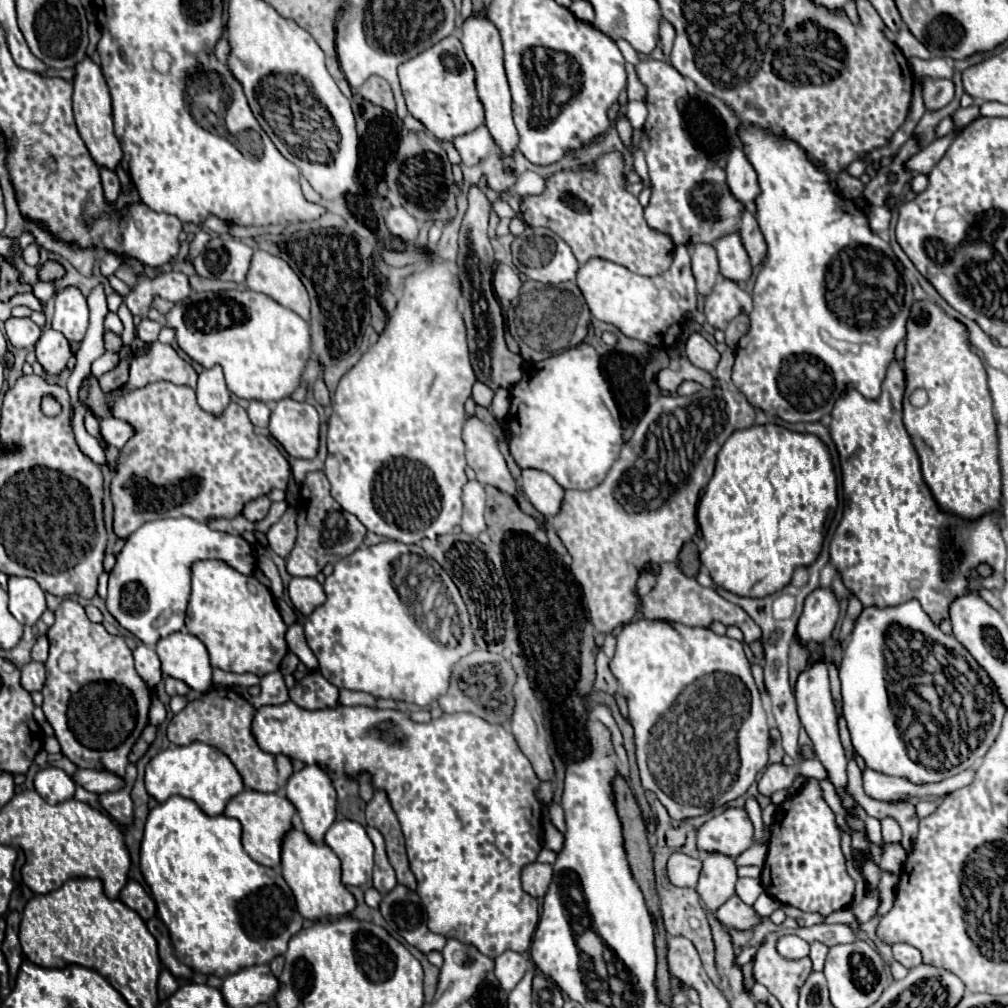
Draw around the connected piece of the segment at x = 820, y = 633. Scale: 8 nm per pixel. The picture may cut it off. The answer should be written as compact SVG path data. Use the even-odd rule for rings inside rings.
M814 590L814 594L806 598L804 612L796 626L796 638L800 646L808 646L810 642L826 642L834 632L838 610L838 600L832 590Z

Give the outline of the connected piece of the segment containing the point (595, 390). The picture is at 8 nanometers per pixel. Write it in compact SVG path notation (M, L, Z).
M580 342L574 348L550 356L524 370L524 378L512 386L510 412L504 420L504 432L508 436L510 454L516 464L526 470L540 470L550 474L564 490L584 490L584 486L598 486L624 444L619 410L614 402L608 382L602 376L600 356L588 342Z

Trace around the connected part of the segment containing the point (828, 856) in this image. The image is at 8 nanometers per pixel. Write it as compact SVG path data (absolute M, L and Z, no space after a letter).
M810 778L802 792L788 796L778 806L770 824L768 856L760 882L772 898L796 906L802 912L828 916L852 904L854 880L846 870L846 860L840 850L840 830L834 812L824 802L818 780Z

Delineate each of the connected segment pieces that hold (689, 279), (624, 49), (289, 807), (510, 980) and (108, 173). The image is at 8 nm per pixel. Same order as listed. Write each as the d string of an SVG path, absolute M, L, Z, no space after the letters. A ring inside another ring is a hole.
M680 248L674 252L672 266L660 276L640 276L628 268L590 258L576 276L578 288L590 308L592 318L616 326L624 336L636 338L650 346L672 346L682 334L682 324L688 312L696 312L696 282L690 270L690 252Z
M618 40L616 44L618 44L618 48L620 48L620 52L622 52L622 56L624 56L624 60L626 60L626 62L630 62L630 64L634 64L634 66L640 62L640 58L638 58L636 50L634 50L634 48L632 48L628 42Z
M244 790L228 802L224 814L240 820L242 830L244 830L242 844L244 844L246 854L254 862L268 866L268 868L280 868L282 842L284 842L284 836L294 830L294 816L298 814L298 810L294 808L294 804L288 798L282 798L278 794L262 794L256 790Z
M506 952L506 954L498 956L494 962L496 962L494 974L496 974L500 986L502 986L506 992L514 990L514 986L522 980L524 972L528 970L526 958L520 956L518 952Z
M106 168L100 170L100 176L102 176L104 196L110 204L115 206L118 194L120 194L119 178L114 174L114 172L112 172L112 170L106 170Z

